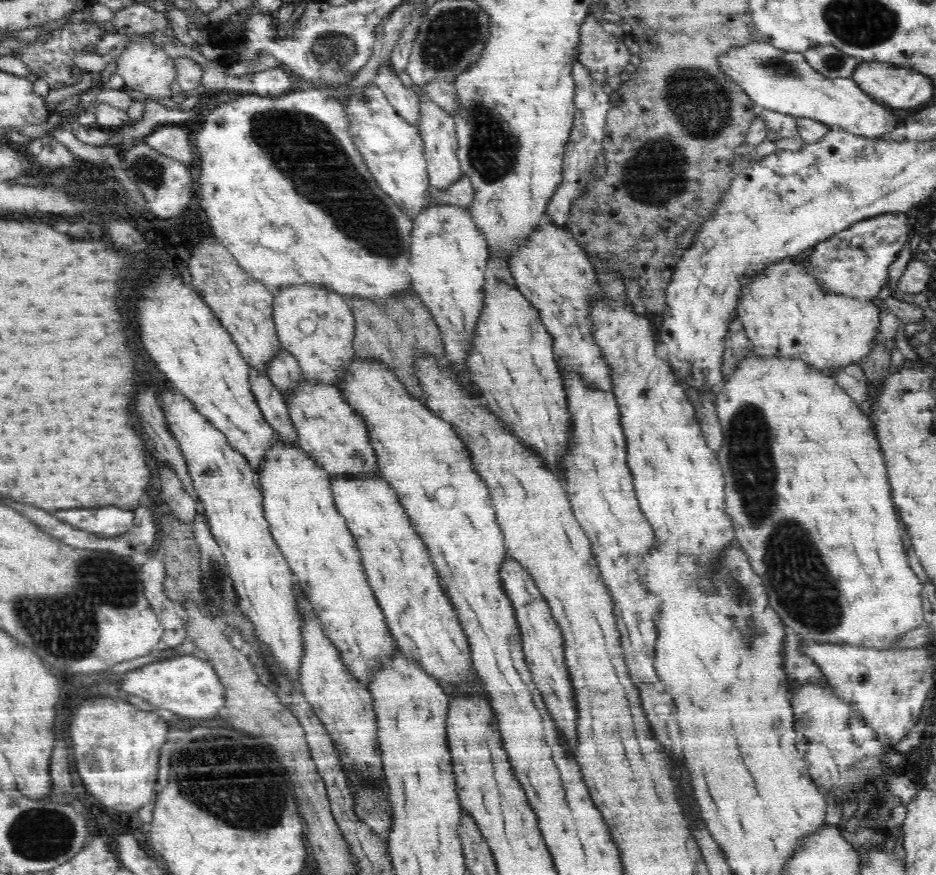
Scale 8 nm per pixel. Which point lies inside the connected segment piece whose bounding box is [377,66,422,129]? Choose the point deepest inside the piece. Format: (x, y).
(406, 102)

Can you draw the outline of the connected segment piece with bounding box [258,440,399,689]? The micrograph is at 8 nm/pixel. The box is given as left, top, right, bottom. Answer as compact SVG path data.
M280 440L273 452L270 452L266 468L258 478L261 480L259 485L264 491L266 518L282 554L287 558L297 578L298 591L320 621L324 636L327 636L331 645L338 649L341 661L352 679L364 689L370 689L378 672L384 672L386 664L396 658L399 646L388 626L386 615L374 594L374 589L368 582L360 547L348 528L347 520L336 508L331 491L332 478L304 451L288 448Z

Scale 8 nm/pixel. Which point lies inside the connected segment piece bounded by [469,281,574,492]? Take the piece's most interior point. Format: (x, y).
(513, 363)

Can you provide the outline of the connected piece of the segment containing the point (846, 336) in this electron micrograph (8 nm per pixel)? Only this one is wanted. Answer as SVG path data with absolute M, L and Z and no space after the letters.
M792 262L770 268L762 277L759 276L758 281L749 284L742 296L742 304L738 306L738 314L753 347L754 358L799 360L830 378L834 378L834 374L842 368L863 363L866 356L876 349L881 325L880 310L874 303L826 295L802 274L800 266L792 266Z

